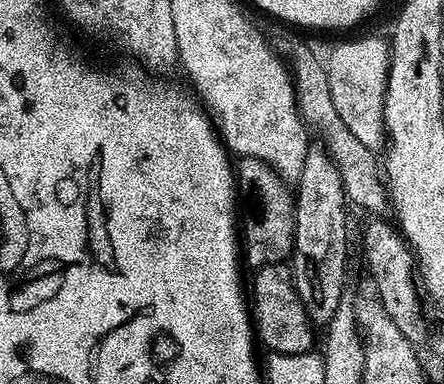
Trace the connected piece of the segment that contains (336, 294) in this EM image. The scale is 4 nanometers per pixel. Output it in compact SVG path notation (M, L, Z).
M310 148L303 171L295 183L291 268L295 291L305 304L309 320L317 327L328 326L343 303L345 259L349 255L349 225L345 222L345 207L347 200L343 181L335 162L324 148Z

